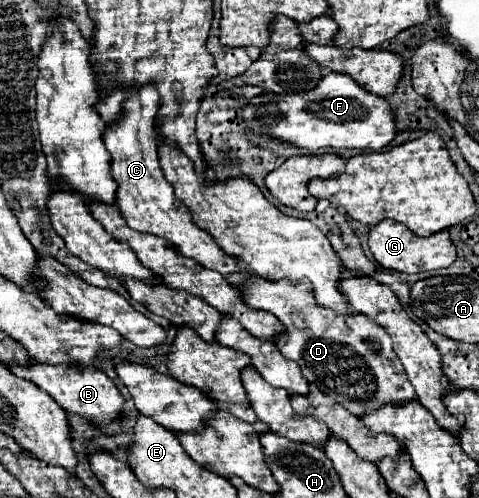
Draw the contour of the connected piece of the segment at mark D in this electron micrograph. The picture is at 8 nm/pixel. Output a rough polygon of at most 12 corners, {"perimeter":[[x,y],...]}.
{"perimeter":[[252,278],[278,350],[362,418],[416,400],[388,332],[318,306],[308,280]]}

